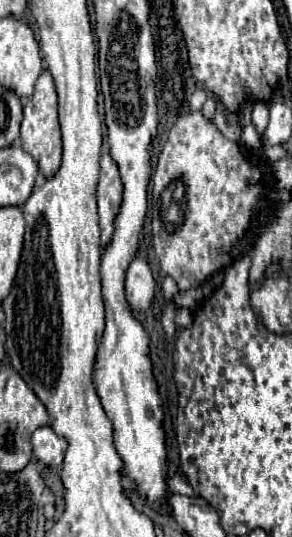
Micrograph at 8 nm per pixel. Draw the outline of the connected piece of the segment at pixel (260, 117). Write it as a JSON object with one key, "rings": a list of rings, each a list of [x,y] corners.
{"rings":[[[255,103],[255,107],[253,107],[253,123],[255,123],[259,133],[263,133],[263,129],[267,127],[267,121],[269,121],[269,109],[263,103]]]}

